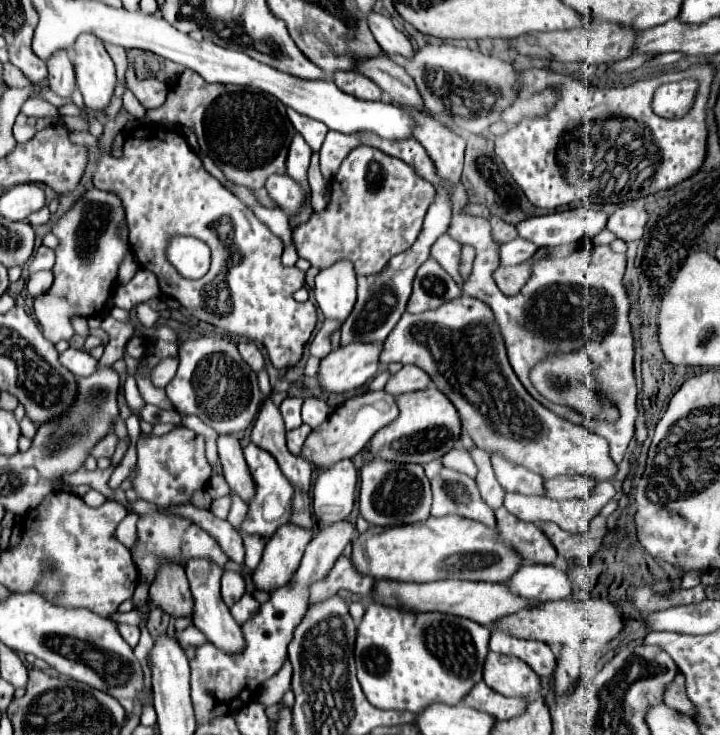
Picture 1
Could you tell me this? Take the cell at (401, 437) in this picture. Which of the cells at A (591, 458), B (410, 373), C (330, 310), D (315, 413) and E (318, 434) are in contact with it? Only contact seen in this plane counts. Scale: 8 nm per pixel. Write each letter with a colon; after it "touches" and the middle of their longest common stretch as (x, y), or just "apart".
A: touches (451, 402)
B: touches (414, 390)
C: apart
D: apart
E: touches (386, 424)

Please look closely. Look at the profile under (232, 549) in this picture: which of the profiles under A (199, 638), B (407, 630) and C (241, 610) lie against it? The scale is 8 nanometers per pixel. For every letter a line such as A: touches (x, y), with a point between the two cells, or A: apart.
A: apart
B: apart
C: apart

